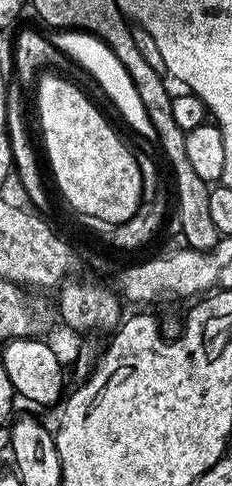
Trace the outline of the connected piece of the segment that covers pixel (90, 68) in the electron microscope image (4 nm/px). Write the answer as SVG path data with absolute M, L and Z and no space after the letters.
M78 29L54 30L49 38L54 47L64 54L72 64L77 63L99 84L104 95L133 132L151 143L151 145L158 142L157 129L153 126L153 121L149 119L149 115L146 114L145 103L142 102L141 95L138 94L137 87L134 86L133 79L129 76L129 71L121 63L121 59L118 59L117 55L109 50L108 45L103 40L99 40L93 34L81 32Z

